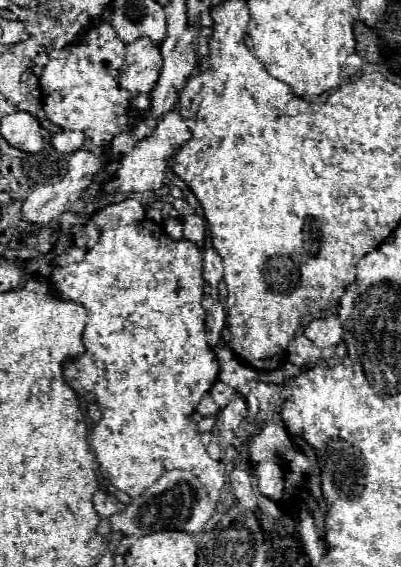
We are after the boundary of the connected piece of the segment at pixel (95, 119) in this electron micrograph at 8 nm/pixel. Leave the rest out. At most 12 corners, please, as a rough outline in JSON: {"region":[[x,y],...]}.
{"region":[[107,21],[51,59],[42,105],[105,145],[133,115],[117,75],[127,45]]}

